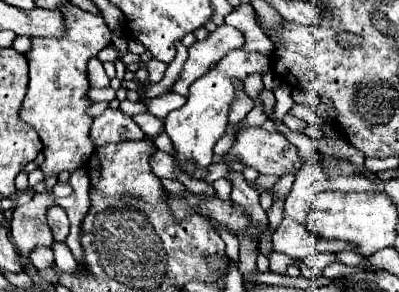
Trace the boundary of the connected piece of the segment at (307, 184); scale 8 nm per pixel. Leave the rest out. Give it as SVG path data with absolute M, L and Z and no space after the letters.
M264 90L260 94L262 102L264 102L264 108L266 108L266 114L268 114L268 119L276 122L278 126L278 131L281 134L284 134L290 143L294 144L297 147L300 156L305 160L302 170L298 172L296 176L296 182L290 190L290 194L286 196L284 200L284 218L278 226L278 230L274 232L272 240L274 240L274 250L276 252L282 252L286 256L292 256L294 260L302 260L306 256L312 256L312 254L320 254L320 252L340 252L340 250L348 250L350 244L344 244L344 240L328 240L328 238L320 238L312 232L308 232L308 226L306 226L306 216L312 208L312 200L316 198L316 194L320 194L322 190L328 190L328 178L324 176L322 172L322 162L320 161L320 154L315 147L315 142L305 135L304 133L295 133L290 131L282 121L276 120L272 114L272 108L274 108L274 92L268 92Z

